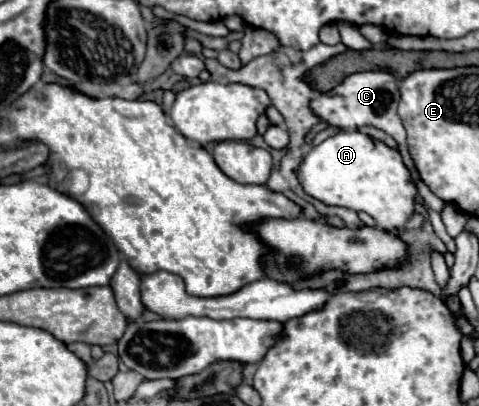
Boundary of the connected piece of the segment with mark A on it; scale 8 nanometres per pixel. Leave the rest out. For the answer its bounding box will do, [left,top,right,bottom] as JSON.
[298,131,418,231]

